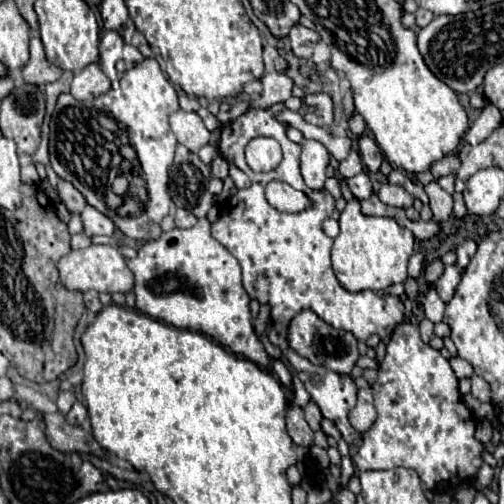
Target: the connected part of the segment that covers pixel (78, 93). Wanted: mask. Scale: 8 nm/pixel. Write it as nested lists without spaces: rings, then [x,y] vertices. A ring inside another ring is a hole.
[[[89,64],[75,74],[71,82],[71,94],[77,100],[93,100],[99,94],[105,94],[111,88],[111,80],[101,72],[99,64]]]

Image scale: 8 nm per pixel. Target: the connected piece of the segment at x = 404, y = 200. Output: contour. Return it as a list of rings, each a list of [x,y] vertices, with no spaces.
[[[389,182],[381,184],[381,190],[377,196],[387,206],[397,206],[397,208],[411,208],[413,206],[413,196],[409,192],[405,192],[401,186],[393,186]]]

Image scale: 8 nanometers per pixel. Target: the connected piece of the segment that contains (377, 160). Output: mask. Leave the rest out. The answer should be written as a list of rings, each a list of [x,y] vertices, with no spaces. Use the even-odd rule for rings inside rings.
[[[369,134],[359,138],[359,154],[361,154],[361,160],[369,172],[373,172],[373,174],[379,172],[379,166],[383,162],[383,154]]]

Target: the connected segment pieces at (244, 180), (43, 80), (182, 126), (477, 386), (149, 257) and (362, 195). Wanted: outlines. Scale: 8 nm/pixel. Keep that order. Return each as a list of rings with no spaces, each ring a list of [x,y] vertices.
[[[229,164],[229,176],[231,176],[231,180],[235,182],[237,188],[247,188],[247,186],[249,186],[249,178],[247,178],[247,174],[241,172],[241,170],[239,170],[237,166],[233,166],[233,164]]]
[[[31,32],[31,46],[29,46],[29,50],[31,50],[31,58],[29,58],[27,66],[23,68],[25,82],[41,86],[41,84],[51,84],[51,82],[59,80],[63,70],[59,66],[51,64],[45,58],[43,44],[41,44],[41,38],[39,38],[37,32]]]
[[[177,110],[169,118],[169,124],[171,124],[171,130],[175,132],[179,144],[187,146],[191,152],[199,152],[199,148],[209,142],[211,132],[205,128],[205,124],[197,116],[197,112]]]
[[[471,376],[471,394],[475,398],[479,398],[481,402],[491,402],[491,396],[489,396],[489,384],[481,378],[481,376]]]
[[[201,218],[191,228],[173,228],[163,232],[159,240],[145,242],[139,248],[139,254],[127,262],[135,274],[137,308],[177,328],[203,332],[231,352],[243,354],[273,372],[273,362],[251,324],[251,300],[241,284],[241,266],[213,240],[209,226],[209,220]]]
[[[361,172],[361,174],[353,176],[353,178],[349,178],[349,180],[347,180],[347,184],[349,184],[349,188],[351,188],[353,196],[355,196],[355,198],[359,198],[359,200],[365,200],[365,198],[369,198],[369,196],[373,194],[371,180],[369,180],[369,176],[367,176],[365,172]]]

